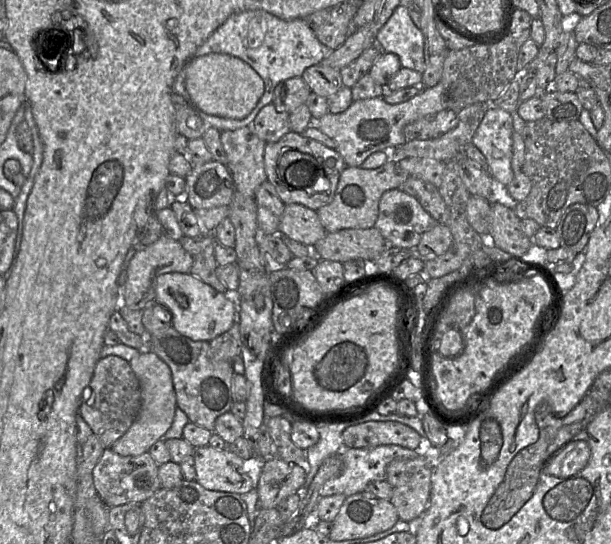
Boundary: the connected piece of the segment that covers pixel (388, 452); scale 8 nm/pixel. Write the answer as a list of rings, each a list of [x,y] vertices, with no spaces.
[[[423,438],[423,446],[417,449],[408,449],[398,445],[381,445],[374,448],[343,448],[339,454],[344,463],[344,470],[338,477],[329,479],[323,484],[320,490],[320,497],[335,494],[351,496],[365,491],[369,483],[386,480],[386,467],[396,458],[425,455],[434,462],[434,467],[442,459],[441,447],[431,445],[427,438]]]

